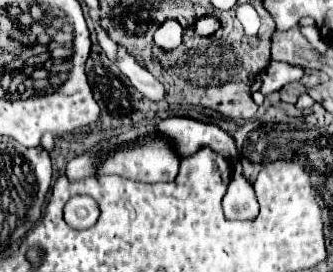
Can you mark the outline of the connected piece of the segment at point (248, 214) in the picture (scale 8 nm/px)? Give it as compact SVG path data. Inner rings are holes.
M236 167L228 185L228 191L222 199L224 215L230 221L250 221L258 215L258 201L252 189L252 183L242 175L242 169Z

